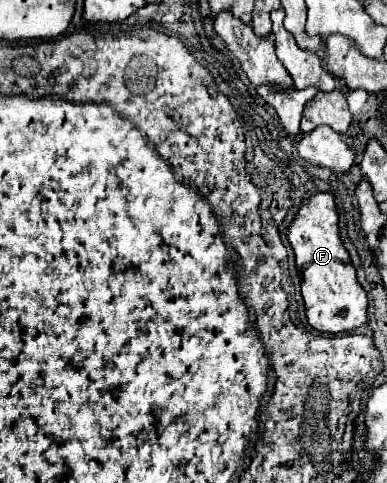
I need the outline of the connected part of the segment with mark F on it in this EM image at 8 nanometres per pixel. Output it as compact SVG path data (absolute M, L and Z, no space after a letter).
M316 193L306 199L288 229L288 241L302 273L302 297L308 323L322 333L344 333L366 323L368 297L356 279L356 267L340 239L338 209L332 193Z

